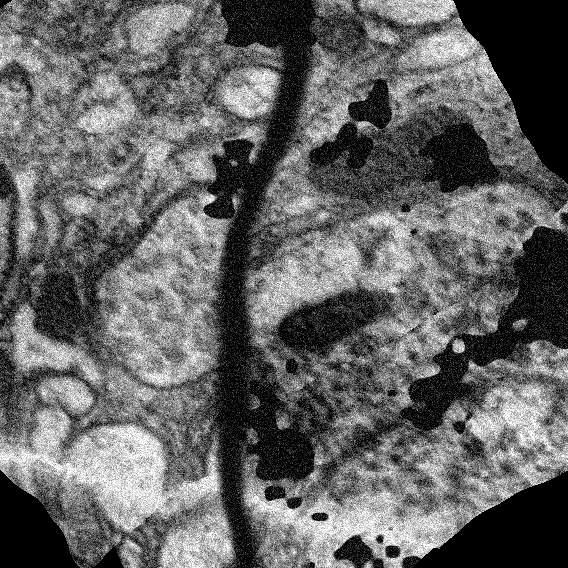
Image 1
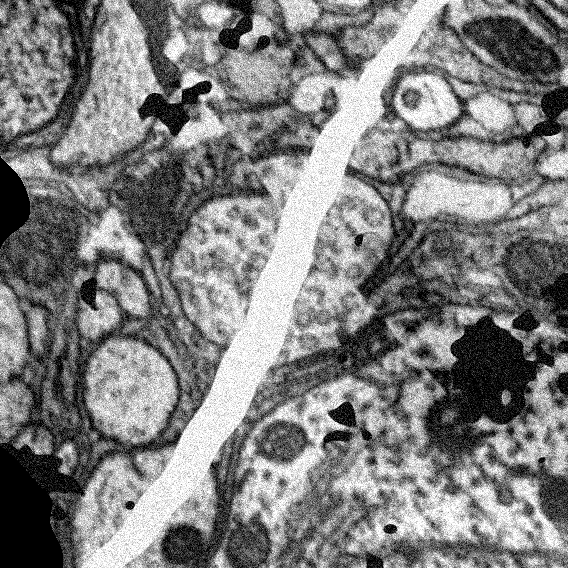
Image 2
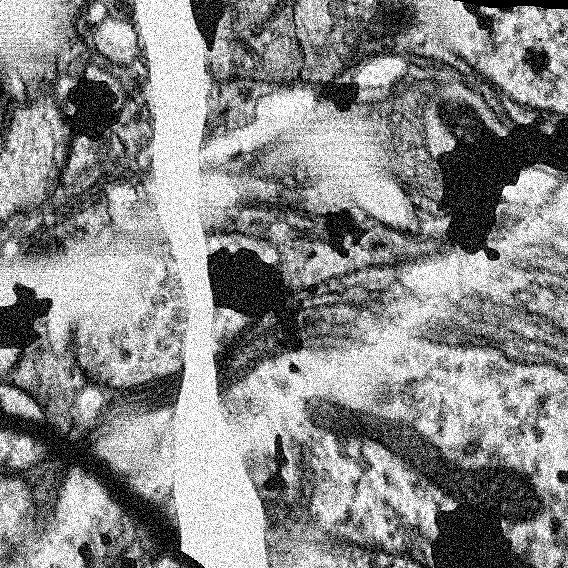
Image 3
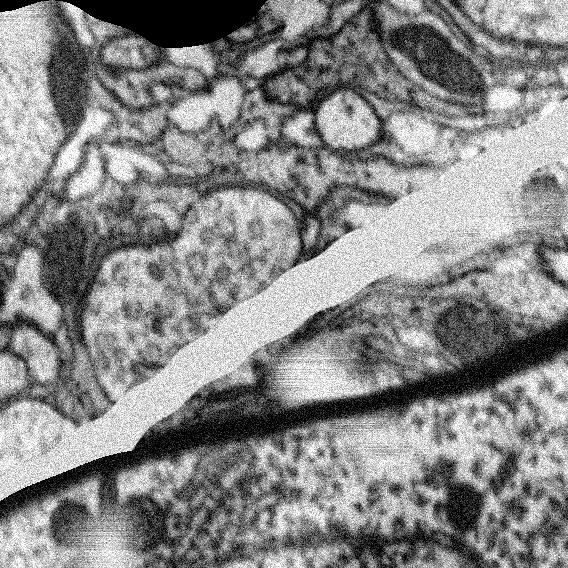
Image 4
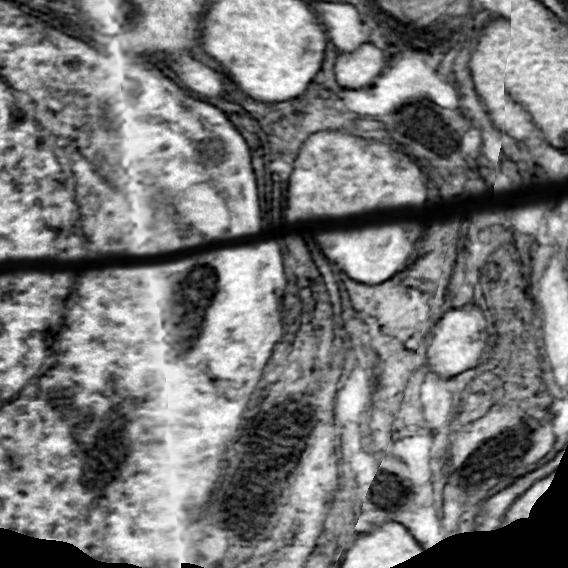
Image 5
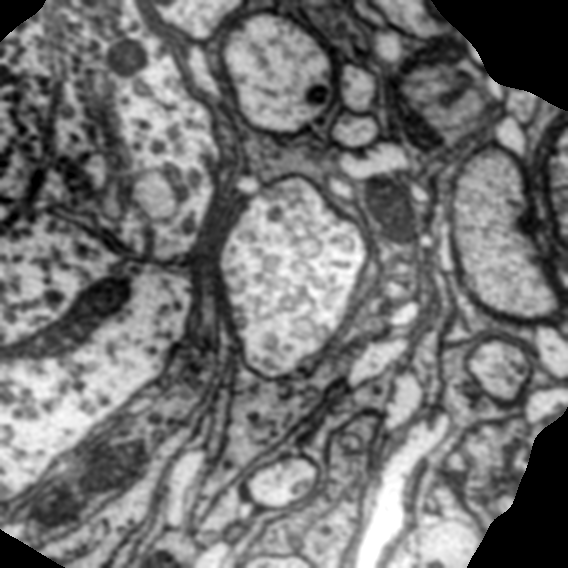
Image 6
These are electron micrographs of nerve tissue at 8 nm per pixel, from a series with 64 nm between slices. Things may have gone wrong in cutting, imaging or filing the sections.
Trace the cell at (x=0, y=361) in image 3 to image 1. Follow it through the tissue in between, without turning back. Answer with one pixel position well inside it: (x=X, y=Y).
(x=72, y=392)

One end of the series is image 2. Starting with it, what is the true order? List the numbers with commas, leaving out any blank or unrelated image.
2, 4, 1, 5, 6, 3

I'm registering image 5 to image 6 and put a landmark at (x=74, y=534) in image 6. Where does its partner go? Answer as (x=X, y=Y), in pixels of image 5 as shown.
(x=274, y=520)

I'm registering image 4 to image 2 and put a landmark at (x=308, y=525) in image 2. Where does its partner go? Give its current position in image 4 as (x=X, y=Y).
(x=204, y=507)

